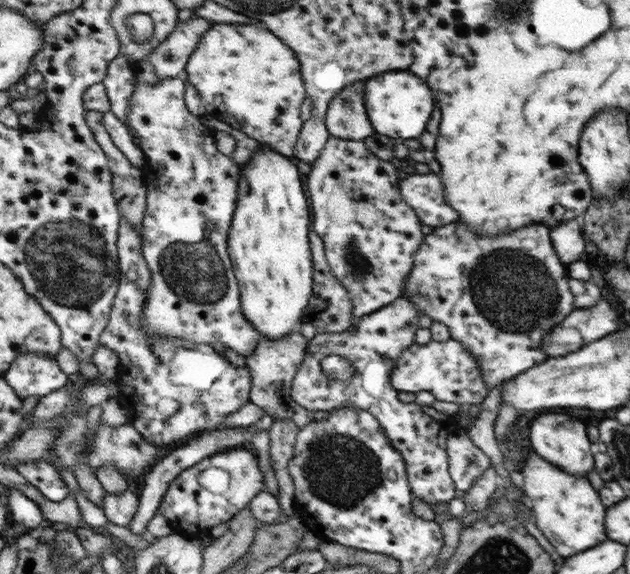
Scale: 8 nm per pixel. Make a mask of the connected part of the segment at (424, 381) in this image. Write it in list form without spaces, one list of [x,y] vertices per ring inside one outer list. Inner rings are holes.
[[[453,339],[431,340],[425,345],[414,343],[402,351],[392,371],[390,376],[397,391],[427,391],[439,401],[470,406],[481,404],[489,392],[472,353]]]

